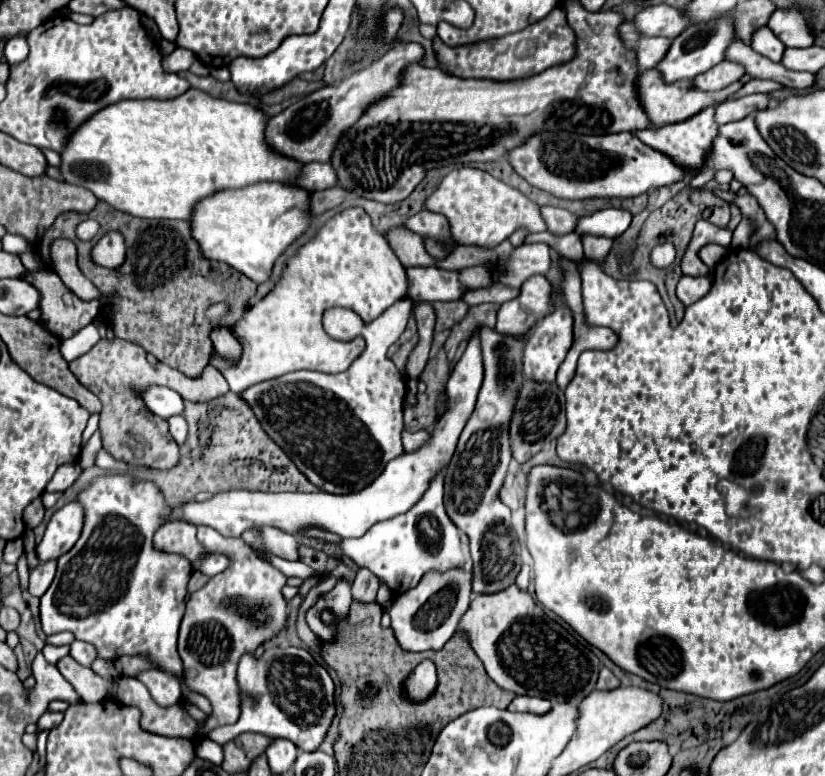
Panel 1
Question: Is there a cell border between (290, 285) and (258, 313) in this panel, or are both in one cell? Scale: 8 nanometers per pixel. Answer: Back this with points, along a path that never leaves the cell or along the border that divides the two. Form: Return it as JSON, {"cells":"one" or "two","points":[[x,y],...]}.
{"cells":"one","points":[[281,303]]}

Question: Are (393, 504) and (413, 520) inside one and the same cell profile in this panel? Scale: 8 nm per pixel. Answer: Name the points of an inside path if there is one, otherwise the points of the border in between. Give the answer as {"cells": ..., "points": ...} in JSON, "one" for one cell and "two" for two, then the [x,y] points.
{"cells":"two","points":[[366,533],[371,529],[371,526],[408,512],[415,504],[419,503],[419,500],[422,500],[423,494],[429,489],[431,484]]}

